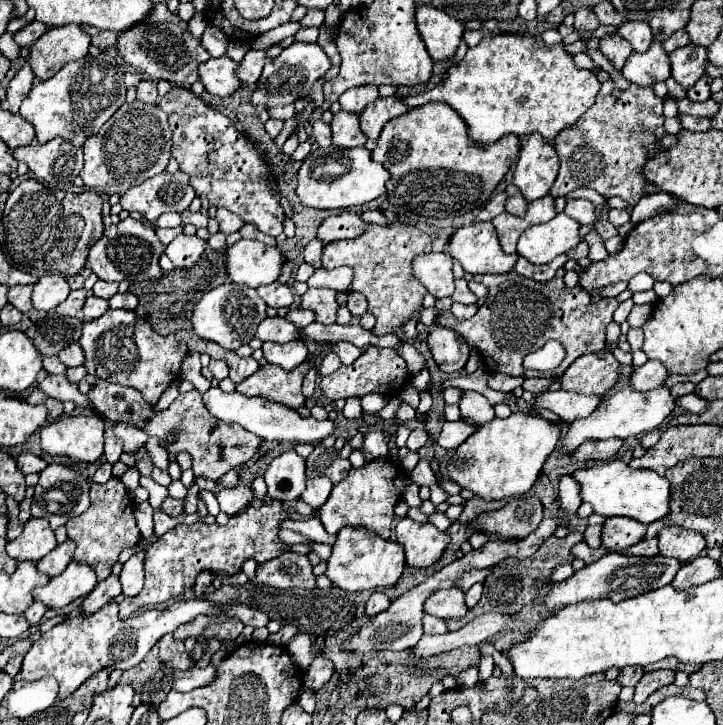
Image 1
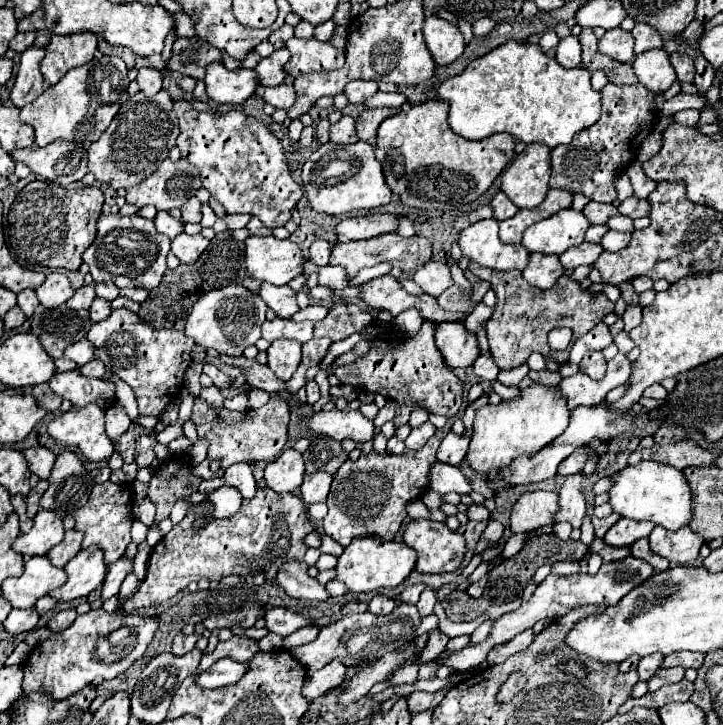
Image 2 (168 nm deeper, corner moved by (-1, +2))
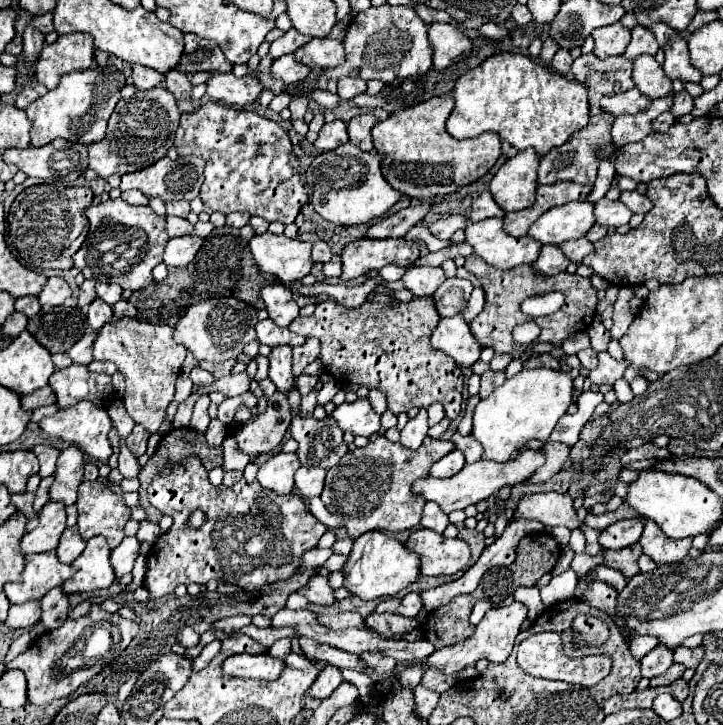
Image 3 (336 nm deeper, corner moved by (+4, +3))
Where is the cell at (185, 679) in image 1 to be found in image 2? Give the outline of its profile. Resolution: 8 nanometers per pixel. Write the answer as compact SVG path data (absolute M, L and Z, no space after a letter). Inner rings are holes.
M219 659L209 671L197 677L197 683L205 689L217 689L217 687L225 687L239 681L243 673L247 673L245 663L239 663L233 659Z

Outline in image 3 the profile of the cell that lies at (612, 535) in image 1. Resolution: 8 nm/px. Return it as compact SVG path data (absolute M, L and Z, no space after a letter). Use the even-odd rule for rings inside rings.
M636 518L618 520L616 524L608 526L604 532L600 532L598 542L602 548L626 548L640 540L642 530L644 530L642 520L636 520Z

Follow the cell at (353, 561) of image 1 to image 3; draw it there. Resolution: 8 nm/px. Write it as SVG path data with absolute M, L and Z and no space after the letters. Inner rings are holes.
M366 532L354 540L352 552L342 568L344 588L362 600L376 600L380 596L394 596L418 578L418 556L402 542L384 532Z

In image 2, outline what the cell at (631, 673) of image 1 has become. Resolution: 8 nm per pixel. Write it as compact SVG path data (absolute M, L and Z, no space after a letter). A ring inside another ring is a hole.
M659 653L643 657L643 659L639 661L639 665L637 665L639 679L641 679L641 681L649 681L649 679L659 671L661 663L663 663L663 655L659 655Z

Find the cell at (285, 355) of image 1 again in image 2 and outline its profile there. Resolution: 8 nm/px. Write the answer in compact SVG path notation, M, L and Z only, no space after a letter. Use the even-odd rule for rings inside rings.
M289 339L273 341L271 347L267 349L267 355L269 355L267 365L271 367L271 371L279 379L287 381L301 363L301 343L289 341Z

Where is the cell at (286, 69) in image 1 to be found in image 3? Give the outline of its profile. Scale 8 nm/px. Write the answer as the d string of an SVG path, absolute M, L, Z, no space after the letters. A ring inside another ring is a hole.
M312 38L308 44L294 52L294 58L310 68L334 68L344 62L344 46L338 40Z

